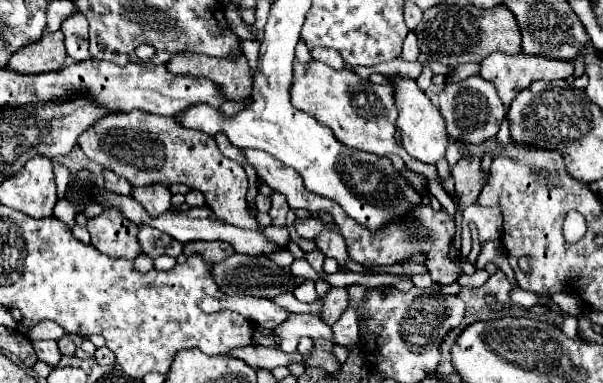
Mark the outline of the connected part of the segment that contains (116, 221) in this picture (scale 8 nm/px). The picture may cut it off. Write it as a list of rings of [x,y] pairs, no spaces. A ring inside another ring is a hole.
[[[102,211],[98,217],[88,219],[86,229],[90,231],[92,245],[104,255],[110,257],[124,257],[124,259],[136,259],[140,251],[140,243],[136,239],[138,227],[132,227],[120,211]]]

